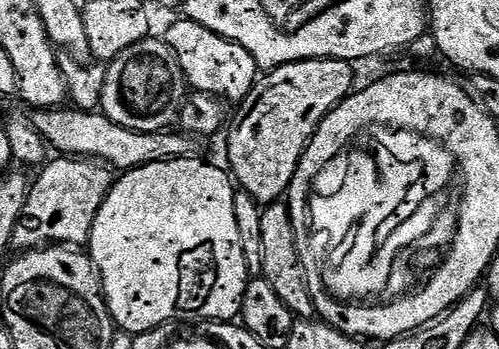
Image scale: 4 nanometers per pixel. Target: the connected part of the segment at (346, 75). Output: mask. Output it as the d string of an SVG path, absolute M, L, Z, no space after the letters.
M310 58L266 71L247 97L238 103L235 123L226 131L229 173L244 194L260 204L280 201L295 182L305 148L321 120L338 106L356 85L350 61L342 58Z

